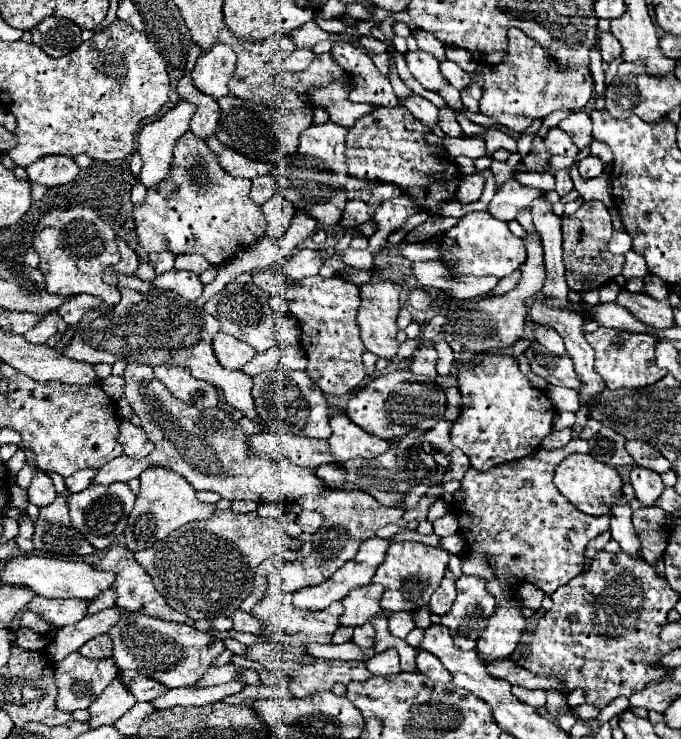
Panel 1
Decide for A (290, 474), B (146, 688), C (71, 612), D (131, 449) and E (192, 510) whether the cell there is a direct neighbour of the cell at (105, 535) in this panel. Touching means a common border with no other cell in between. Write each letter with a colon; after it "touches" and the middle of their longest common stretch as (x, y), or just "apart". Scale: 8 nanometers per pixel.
A: touches (109, 484)
B: apart
C: apart
D: apart
E: touches (129, 515)

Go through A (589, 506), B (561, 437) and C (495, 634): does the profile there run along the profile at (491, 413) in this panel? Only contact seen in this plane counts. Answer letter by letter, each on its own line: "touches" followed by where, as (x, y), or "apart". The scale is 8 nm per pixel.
A: apart
B: touches (545, 436)
C: touches (505, 461)

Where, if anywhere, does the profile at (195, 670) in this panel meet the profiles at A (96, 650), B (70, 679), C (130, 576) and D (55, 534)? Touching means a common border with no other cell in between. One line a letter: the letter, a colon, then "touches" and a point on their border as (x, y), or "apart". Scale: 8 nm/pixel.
A: touches (111, 643)
B: touches (115, 662)
C: touches (158, 616)
D: apart

